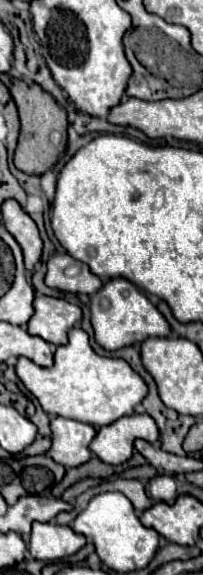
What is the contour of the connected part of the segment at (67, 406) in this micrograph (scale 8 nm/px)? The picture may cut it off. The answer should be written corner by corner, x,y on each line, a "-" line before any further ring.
74,327
68,333
68,343
56,349
54,365
50,369
42,369
30,359
20,357
16,363
16,375
24,387
40,401
46,413
76,419
96,427
104,427
124,415
132,415
134,407
148,393
142,377
132,371
124,359
96,355
88,343
86,331
80,327

